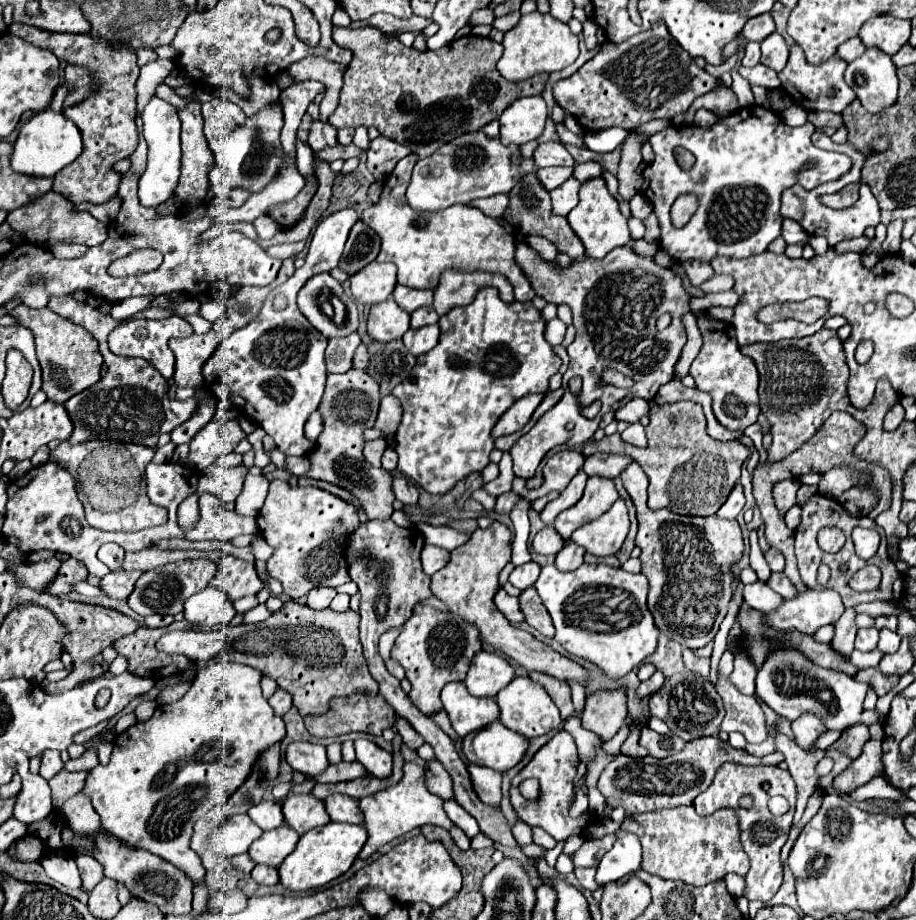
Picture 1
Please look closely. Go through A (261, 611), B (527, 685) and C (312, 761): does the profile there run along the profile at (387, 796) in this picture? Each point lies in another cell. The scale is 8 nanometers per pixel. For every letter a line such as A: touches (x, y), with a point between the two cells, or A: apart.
A: apart
B: apart
C: apart

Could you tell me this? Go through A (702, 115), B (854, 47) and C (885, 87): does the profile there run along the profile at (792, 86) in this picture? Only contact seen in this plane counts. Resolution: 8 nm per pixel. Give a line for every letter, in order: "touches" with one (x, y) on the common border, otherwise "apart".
A: apart
B: touches (841, 58)
C: touches (847, 82)

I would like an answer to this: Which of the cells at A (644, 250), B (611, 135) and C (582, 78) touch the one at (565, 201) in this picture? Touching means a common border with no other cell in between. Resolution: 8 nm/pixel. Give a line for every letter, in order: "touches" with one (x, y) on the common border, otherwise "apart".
A: apart
B: apart
C: apart

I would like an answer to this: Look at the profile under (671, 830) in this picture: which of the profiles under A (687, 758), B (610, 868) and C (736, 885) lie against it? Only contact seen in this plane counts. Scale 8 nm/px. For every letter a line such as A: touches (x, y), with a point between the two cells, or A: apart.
A: touches (659, 810)
B: touches (640, 844)
C: touches (733, 873)

